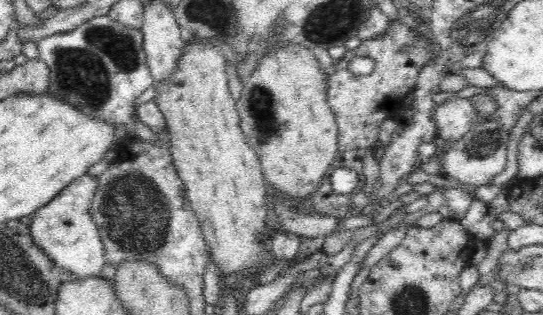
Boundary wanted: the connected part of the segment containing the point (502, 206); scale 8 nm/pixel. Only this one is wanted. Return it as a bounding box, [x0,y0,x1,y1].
[460,186,510,245]

